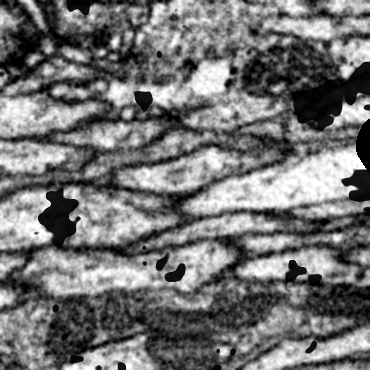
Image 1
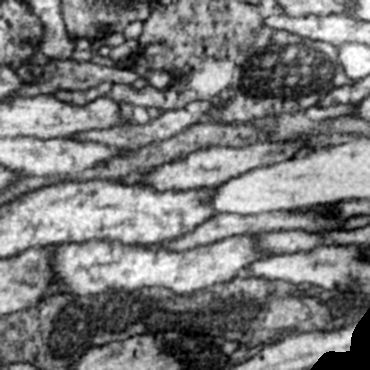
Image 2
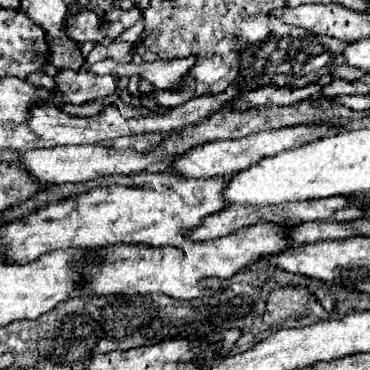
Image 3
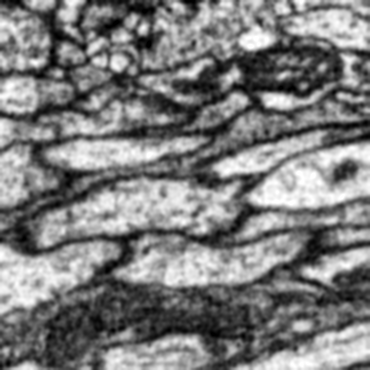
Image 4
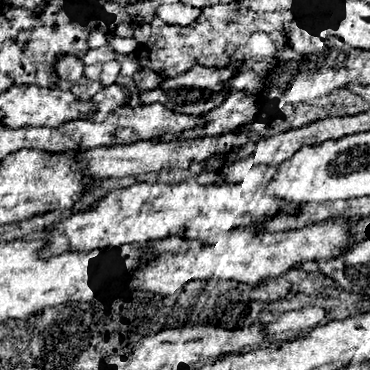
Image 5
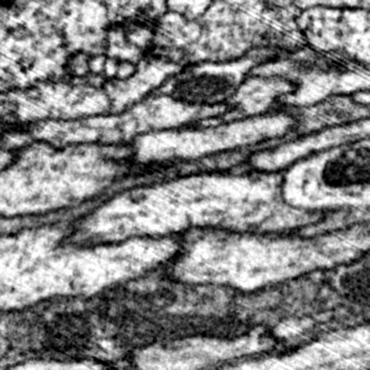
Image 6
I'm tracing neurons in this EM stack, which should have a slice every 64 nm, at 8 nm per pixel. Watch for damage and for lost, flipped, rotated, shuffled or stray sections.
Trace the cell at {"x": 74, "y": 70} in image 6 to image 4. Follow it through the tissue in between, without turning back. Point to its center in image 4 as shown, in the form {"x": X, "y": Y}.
{"x": 67, "y": 53}

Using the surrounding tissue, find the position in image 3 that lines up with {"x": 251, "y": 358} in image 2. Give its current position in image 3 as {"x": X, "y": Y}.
{"x": 249, "y": 350}

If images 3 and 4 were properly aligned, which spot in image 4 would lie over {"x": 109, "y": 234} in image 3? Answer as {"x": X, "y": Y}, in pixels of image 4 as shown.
{"x": 107, "y": 226}

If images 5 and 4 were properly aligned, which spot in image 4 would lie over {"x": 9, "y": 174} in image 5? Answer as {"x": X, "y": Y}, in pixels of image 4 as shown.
{"x": 14, "y": 166}

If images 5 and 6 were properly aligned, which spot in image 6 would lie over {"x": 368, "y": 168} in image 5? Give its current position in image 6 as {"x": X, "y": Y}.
{"x": 363, "y": 176}

